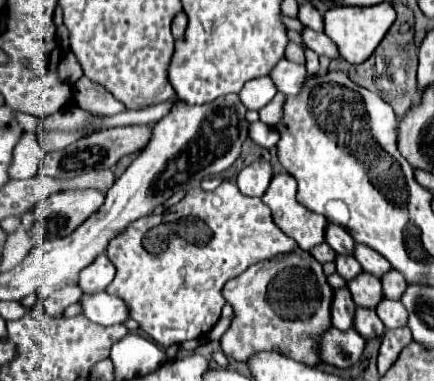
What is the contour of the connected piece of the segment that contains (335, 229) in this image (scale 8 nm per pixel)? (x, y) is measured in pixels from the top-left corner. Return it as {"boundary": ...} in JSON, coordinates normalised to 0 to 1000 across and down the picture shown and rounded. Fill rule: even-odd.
{"boundary":[[[756,588],[751,598],[751,640],[765,646],[770,661],[793,667],[793,672],[811,672],[816,667],[816,625],[779,588]]]}

